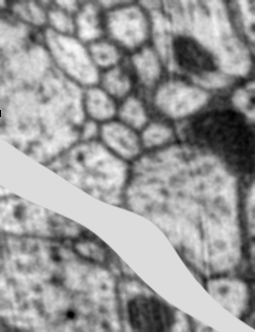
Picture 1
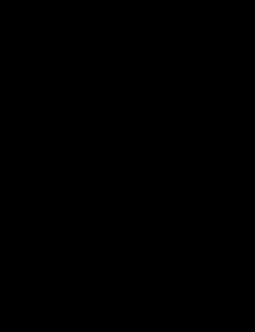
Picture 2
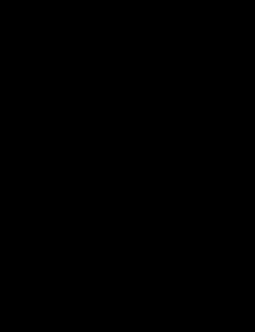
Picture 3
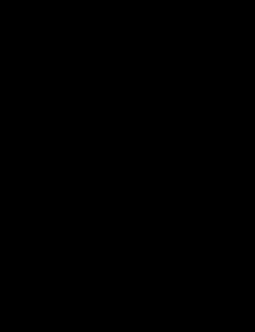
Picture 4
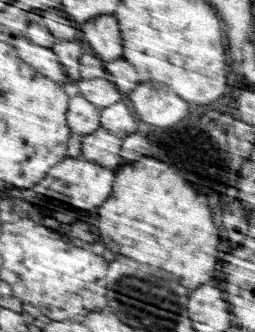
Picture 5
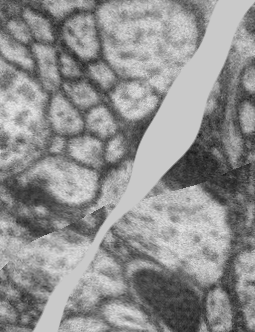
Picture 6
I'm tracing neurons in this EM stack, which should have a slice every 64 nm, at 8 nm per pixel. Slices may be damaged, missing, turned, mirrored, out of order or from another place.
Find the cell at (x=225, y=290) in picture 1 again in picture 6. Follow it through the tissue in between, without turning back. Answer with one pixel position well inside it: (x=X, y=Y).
(x=217, y=307)

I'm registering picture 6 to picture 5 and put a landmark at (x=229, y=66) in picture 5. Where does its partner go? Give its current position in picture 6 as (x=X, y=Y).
(x=229, y=77)

